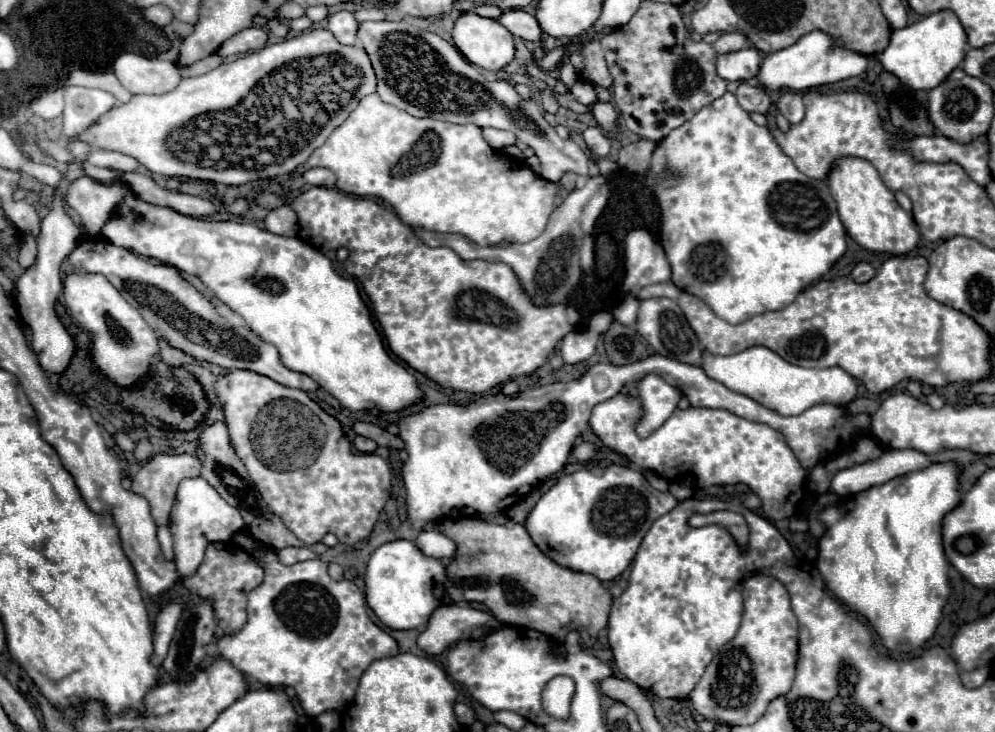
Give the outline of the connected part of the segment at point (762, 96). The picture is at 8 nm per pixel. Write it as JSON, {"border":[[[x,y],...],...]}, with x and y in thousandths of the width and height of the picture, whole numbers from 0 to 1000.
{"border":[[[745,115],[741,120],[741,139],[747,150],[751,153],[765,153],[765,156],[771,156],[773,153],[773,145],[775,145],[775,137],[773,131],[769,128],[767,120],[763,117],[753,117],[753,115]]]}

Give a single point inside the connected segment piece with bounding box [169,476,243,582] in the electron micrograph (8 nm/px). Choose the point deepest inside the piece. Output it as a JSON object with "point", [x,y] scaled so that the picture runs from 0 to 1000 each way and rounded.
{"point":[201,705]}

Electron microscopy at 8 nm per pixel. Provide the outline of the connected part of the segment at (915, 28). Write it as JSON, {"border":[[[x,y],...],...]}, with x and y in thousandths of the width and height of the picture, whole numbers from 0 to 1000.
{"border":[[[948,14],[916,36],[897,41],[891,66],[879,74],[879,79],[891,98],[902,104],[910,117],[918,123],[938,123],[948,109],[952,109],[952,104],[960,93],[964,93],[964,87],[968,85],[970,68],[972,68],[972,49],[966,30],[958,16]]]}

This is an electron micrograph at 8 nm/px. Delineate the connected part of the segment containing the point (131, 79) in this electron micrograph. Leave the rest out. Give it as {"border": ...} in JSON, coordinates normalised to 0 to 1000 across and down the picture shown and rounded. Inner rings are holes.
{"border":[[[124,71],[118,77],[114,98],[134,128],[164,128],[182,112],[180,96],[174,85],[146,79],[136,71]]]}

